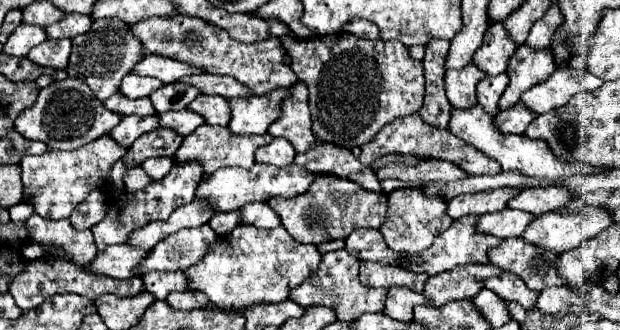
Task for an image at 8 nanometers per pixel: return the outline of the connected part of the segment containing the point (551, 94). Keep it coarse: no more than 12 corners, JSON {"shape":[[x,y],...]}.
{"shape":[[559,66],[523,92],[537,114],[565,106],[571,96],[599,88],[587,70]]}

